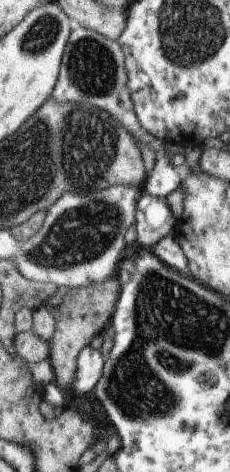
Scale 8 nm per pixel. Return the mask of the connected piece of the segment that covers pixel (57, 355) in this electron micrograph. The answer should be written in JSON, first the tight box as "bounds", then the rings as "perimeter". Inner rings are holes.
{"bounds":[42,279,119,395],"perimeter":[[[116,279],[84,288],[71,289],[67,286],[56,286],[55,291],[42,304],[54,321],[54,330],[48,341],[47,359],[55,375],[53,382],[62,392],[74,395],[70,383],[74,374],[76,357],[81,348],[87,346],[91,339],[109,326],[119,287]]]}

